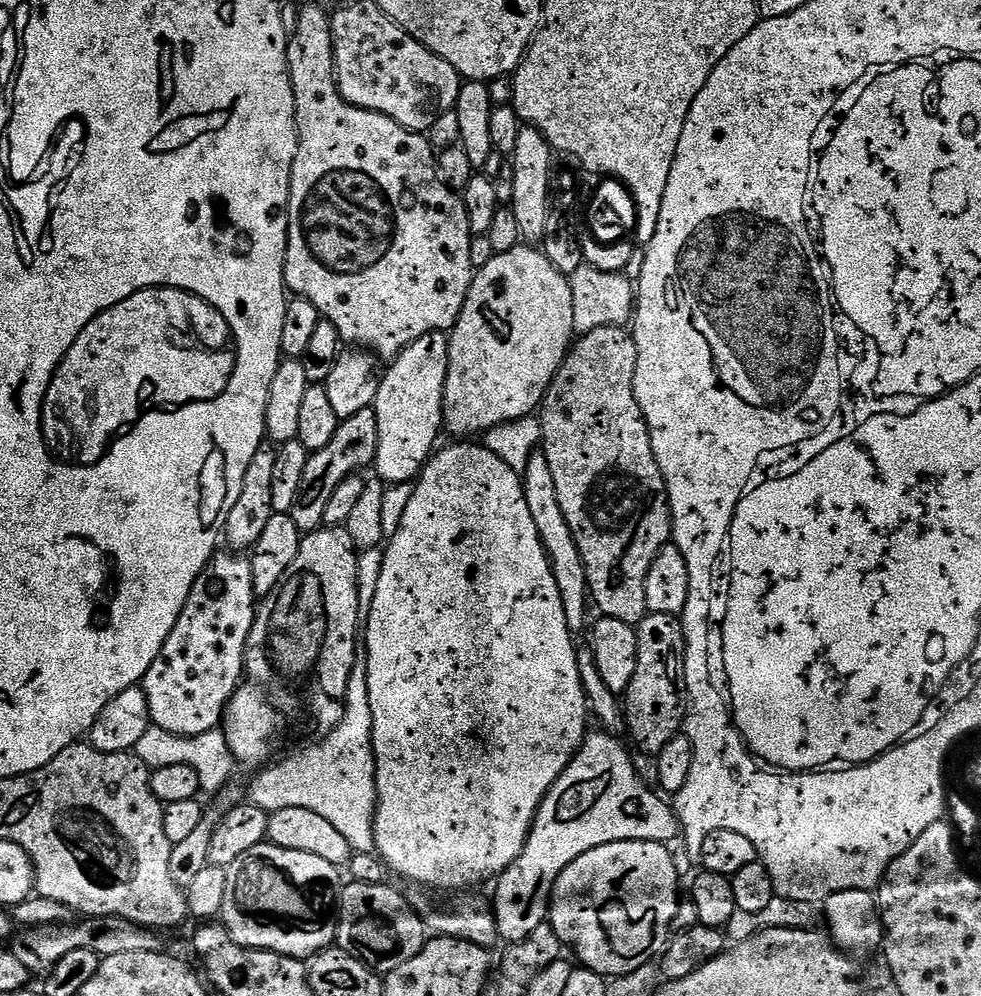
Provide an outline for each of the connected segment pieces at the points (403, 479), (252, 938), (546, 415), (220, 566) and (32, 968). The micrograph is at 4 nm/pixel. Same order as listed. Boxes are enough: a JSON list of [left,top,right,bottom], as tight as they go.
[[374,332,448,485],[222,842,341,958],[538,327,672,625],[142,550,257,736],[11,916,166,974]]

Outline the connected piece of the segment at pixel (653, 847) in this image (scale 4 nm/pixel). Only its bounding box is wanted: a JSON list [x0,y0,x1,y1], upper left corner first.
[550,838,680,978]

